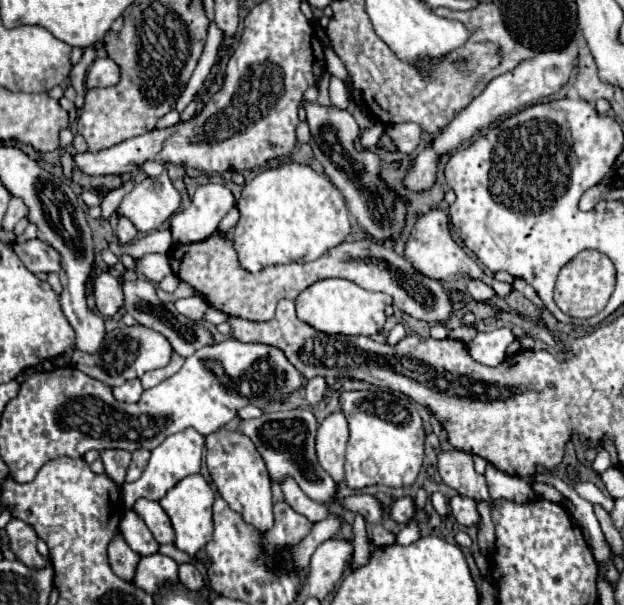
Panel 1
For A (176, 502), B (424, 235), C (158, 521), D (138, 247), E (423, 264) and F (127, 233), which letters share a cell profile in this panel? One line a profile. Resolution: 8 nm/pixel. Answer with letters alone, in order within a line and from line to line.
A
B E
C
D
F

